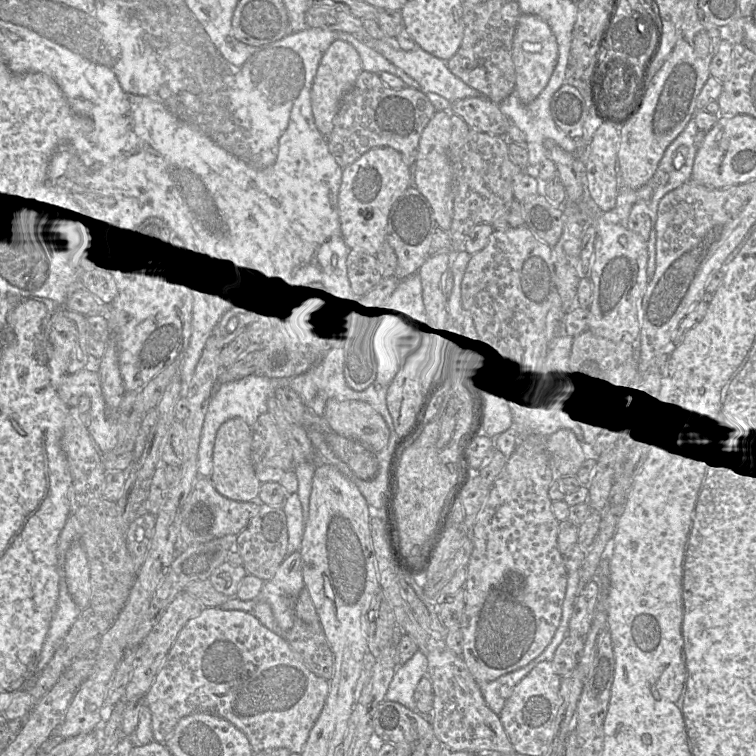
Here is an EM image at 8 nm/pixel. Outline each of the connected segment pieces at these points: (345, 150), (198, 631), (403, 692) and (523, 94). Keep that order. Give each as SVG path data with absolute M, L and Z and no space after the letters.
M363 70L343 96L333 129L325 138L330 153L342 168L376 147L397 150L404 163L412 167L418 154L421 134L435 113L436 109L425 92L409 86L402 89L390 88L379 74Z
M221 607L203 608L197 617L189 620L182 628L164 663L156 674L150 689L145 694L145 703L151 713L153 741L165 743L181 718L194 713L208 713L224 718L241 730L247 736L254 753L266 749L286 748L292 754L301 754L310 730L321 713L329 694L328 681L313 674L299 659L296 652L291 649L284 636L276 635L267 629L252 613L241 610L224 610Z
M418 650L405 664L396 668L385 700L398 702L416 712L414 692L419 681L426 676L427 667L427 658Z
M522 13L514 34L512 58L516 73L514 93L524 104L534 101L545 89L557 64L558 53L557 40L549 24L537 15Z

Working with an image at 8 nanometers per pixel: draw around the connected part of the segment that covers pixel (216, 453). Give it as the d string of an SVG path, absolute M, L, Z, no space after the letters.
M230 418L217 430L213 449L213 471L209 478L215 489L228 499L239 502L258 500L261 482L255 474L252 461L252 427L242 418Z

